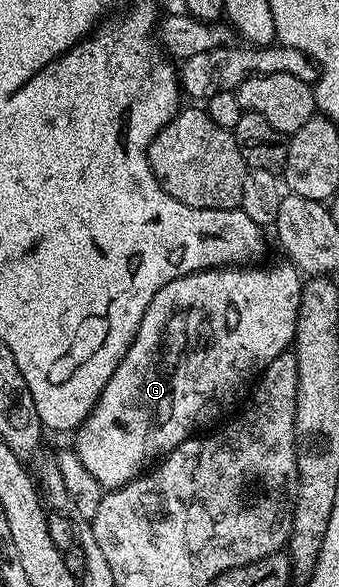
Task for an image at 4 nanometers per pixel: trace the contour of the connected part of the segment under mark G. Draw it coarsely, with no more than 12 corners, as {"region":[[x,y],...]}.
{"region":[[291,264],[153,296],[73,434],[123,486],[292,349]]}

